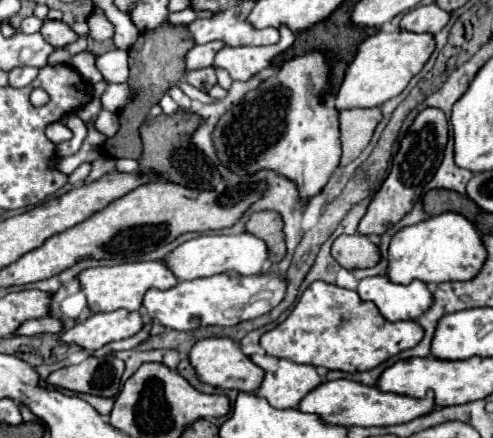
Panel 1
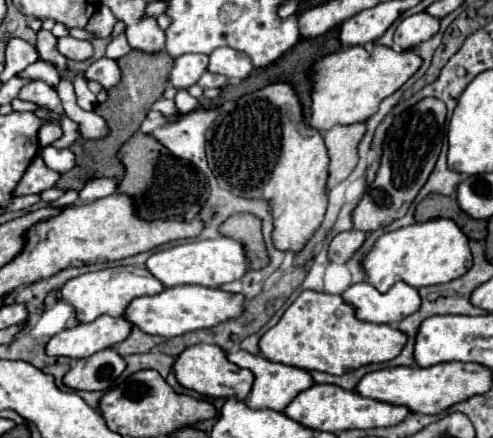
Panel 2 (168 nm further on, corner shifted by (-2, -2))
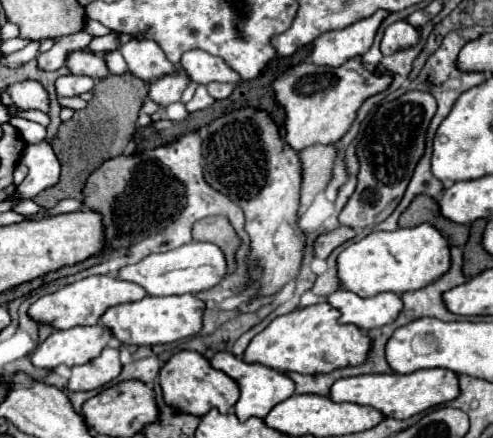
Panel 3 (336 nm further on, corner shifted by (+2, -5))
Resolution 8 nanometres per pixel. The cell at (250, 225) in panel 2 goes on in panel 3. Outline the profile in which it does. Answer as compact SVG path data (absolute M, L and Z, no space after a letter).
M205 217L193 225L193 237L197 241L209 241L223 249L229 265L229 273L235 273L235 253L241 245L241 239L227 217Z

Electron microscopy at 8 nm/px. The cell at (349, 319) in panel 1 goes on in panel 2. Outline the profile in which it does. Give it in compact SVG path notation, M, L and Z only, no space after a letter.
M303 290L297 300L285 310L281 320L269 328L259 340L259 352L279 364L319 370L327 374L343 374L367 364L393 360L405 346L405 334L387 326L371 324L355 318L355 312L341 296Z

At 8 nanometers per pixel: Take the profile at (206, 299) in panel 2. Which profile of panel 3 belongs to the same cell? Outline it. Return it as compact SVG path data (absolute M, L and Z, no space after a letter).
M169 295L169 297L145 297L133 303L121 303L101 317L101 325L109 327L113 335L127 345L157 345L173 343L185 337L193 337L203 327L205 303L195 295Z

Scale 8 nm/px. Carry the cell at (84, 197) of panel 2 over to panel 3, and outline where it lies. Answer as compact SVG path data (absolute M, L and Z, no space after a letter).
M63 199L59 201L57 207L49 209L51 215L57 215L57 213L71 213L71 211L79 211L83 207L83 201L81 199Z

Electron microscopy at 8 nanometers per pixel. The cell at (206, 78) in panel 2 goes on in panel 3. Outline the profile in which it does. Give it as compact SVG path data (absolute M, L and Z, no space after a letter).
M209 83L207 85L207 91L213 99L225 99L231 95L233 91L233 85L231 83Z

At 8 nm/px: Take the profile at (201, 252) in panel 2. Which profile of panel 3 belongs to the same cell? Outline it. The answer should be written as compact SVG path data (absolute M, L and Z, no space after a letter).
M191 241L183 247L177 247L173 251L165 251L165 253L153 253L149 257L145 257L143 261L135 263L135 265L127 265L123 267L117 277L125 279L125 281L133 281L141 287L145 287L145 291L149 295L185 295L185 293L199 293L205 289L215 287L217 283L221 283L221 279L227 275L227 261L223 251L213 245L213 243L201 243L201 241Z

